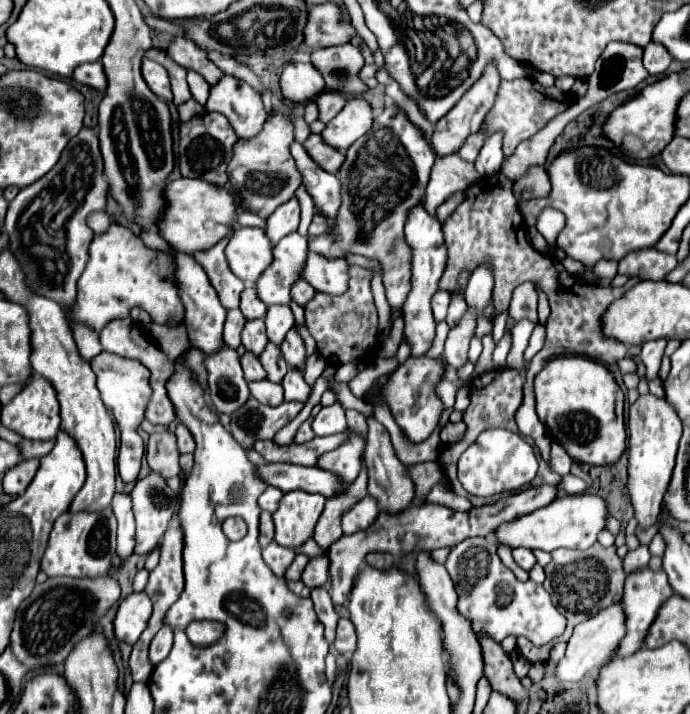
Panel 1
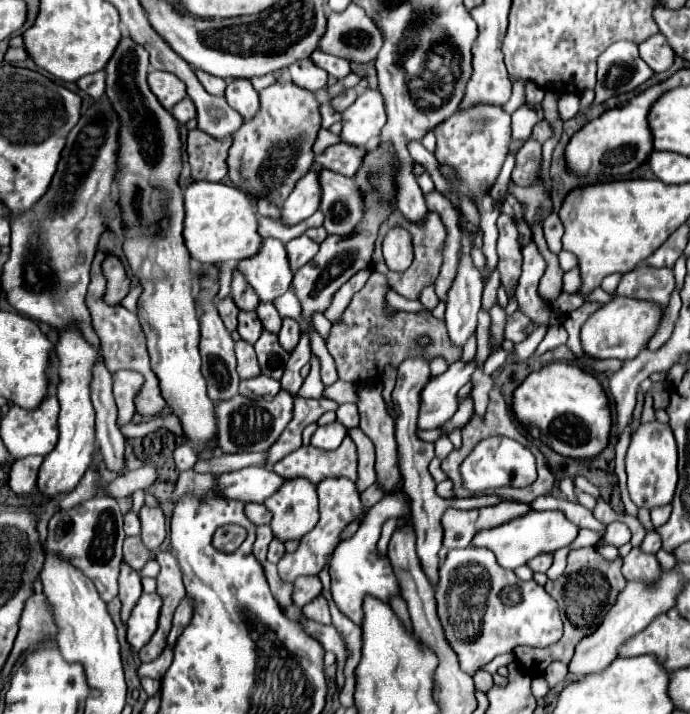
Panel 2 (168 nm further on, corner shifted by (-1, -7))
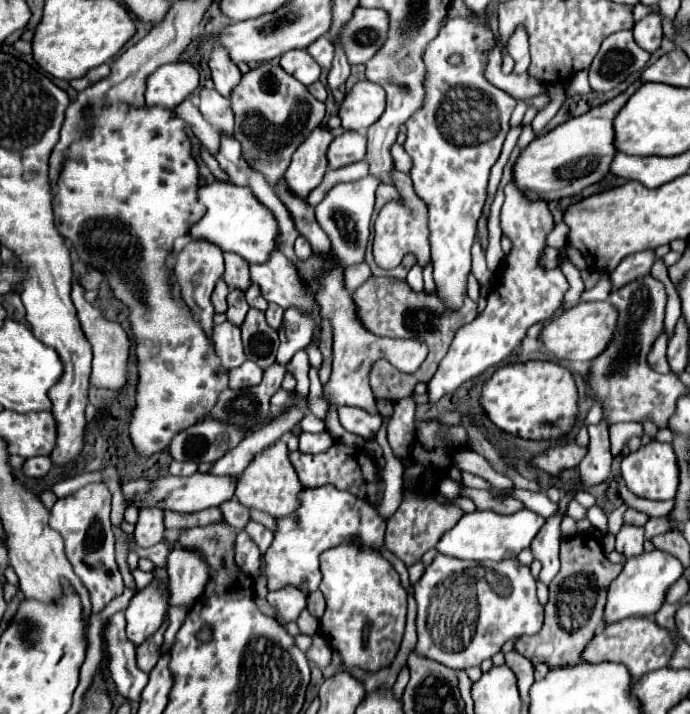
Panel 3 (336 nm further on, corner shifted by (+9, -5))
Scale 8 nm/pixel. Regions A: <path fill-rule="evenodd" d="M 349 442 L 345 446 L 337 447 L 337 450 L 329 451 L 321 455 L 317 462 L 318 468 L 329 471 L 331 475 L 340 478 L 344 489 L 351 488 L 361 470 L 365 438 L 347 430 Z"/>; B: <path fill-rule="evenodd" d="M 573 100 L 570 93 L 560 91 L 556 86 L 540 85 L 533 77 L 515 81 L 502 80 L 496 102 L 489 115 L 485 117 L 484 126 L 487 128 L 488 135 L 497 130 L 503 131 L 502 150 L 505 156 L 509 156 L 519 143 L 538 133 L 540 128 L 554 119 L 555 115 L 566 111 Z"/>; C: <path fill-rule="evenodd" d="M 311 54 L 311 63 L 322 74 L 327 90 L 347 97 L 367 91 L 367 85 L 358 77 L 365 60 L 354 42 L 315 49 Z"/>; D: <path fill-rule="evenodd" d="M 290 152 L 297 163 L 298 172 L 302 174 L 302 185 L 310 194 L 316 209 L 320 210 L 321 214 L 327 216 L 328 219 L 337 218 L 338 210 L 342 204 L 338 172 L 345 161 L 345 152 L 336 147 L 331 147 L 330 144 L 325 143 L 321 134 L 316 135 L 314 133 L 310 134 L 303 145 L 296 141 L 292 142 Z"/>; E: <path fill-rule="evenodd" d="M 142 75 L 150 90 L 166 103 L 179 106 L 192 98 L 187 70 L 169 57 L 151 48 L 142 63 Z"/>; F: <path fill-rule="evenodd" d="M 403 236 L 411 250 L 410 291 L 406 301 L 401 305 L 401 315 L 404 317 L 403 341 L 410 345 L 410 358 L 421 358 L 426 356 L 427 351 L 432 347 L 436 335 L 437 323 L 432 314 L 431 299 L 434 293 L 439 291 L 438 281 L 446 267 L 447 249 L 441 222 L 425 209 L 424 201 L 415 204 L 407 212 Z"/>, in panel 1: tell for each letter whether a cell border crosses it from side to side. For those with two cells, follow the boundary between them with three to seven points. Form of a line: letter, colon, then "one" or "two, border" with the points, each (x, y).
A: one
B: one
C: one
D: two, border (303, 145), (307, 154), (319, 166), (337, 176)
E: two, border (145, 58), (148, 57), (156, 60), (167, 70), (173, 101)
F: one

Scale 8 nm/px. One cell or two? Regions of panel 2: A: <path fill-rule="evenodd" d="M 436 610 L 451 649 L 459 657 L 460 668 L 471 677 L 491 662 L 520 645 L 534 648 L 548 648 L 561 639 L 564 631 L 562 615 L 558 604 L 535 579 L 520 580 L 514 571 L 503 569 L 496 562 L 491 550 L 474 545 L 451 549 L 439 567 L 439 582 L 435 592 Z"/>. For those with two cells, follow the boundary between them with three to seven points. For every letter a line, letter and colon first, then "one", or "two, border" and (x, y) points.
A: one

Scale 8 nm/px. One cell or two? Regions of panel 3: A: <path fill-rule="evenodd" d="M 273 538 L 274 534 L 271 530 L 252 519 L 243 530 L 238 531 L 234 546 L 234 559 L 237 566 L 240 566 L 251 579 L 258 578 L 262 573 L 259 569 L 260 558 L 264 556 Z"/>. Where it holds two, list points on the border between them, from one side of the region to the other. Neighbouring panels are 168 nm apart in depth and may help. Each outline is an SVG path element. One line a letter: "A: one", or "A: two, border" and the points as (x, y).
A: two, border (242, 530), (252, 542), (262, 555)

